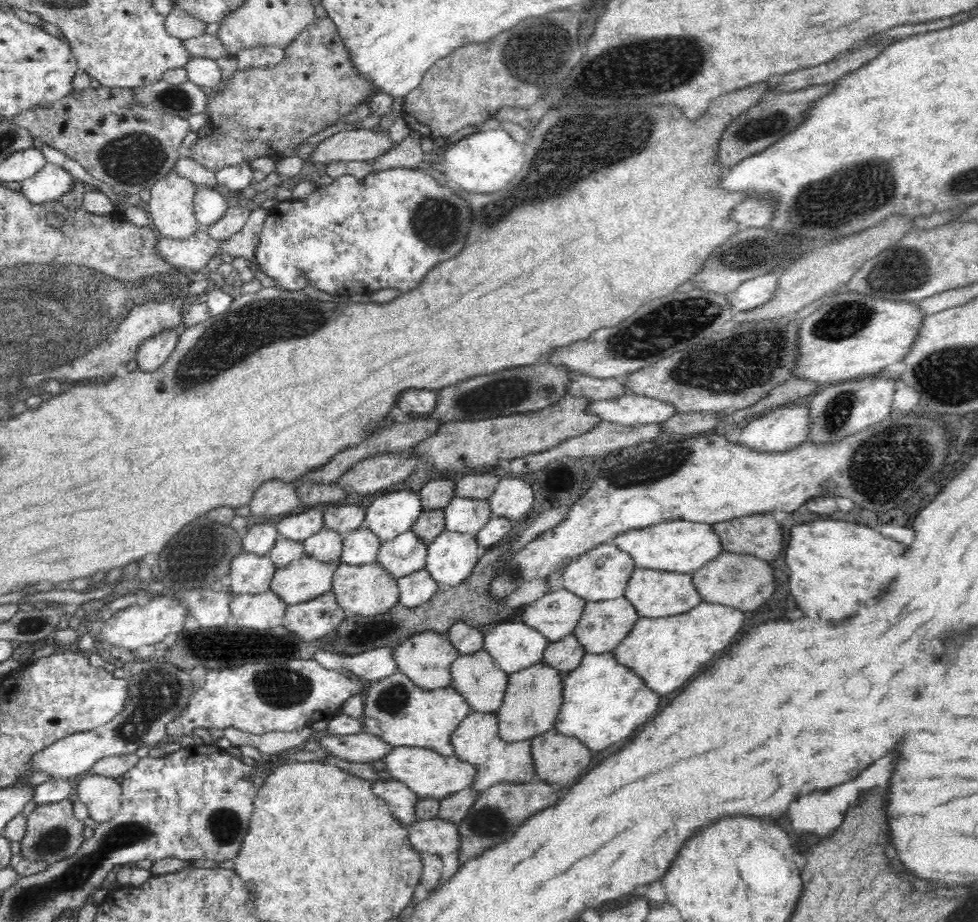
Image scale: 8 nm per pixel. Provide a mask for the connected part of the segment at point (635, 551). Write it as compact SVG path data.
M682 519L658 522L642 529L626 530L613 539L620 550L627 552L634 559L637 568L680 574L693 573L723 551L719 535L715 533L712 524Z

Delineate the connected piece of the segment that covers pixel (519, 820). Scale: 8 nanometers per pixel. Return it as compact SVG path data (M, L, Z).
M535 779L526 783L500 782L481 791L468 814L456 824L460 835L457 848L460 862L458 866L482 854L489 847L509 839L524 824L524 820L528 820L538 810L554 806L558 802L557 787L544 780Z

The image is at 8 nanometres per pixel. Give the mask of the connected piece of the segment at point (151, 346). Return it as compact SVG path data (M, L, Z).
M175 328L164 329L162 333L147 338L137 350L134 364L144 372L152 372L160 368L174 352L178 338Z

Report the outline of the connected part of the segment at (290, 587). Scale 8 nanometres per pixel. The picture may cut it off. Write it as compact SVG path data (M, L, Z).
M305 554L278 569L269 590L278 594L288 605L320 596L331 590L332 578L340 562L340 558L322 562Z

